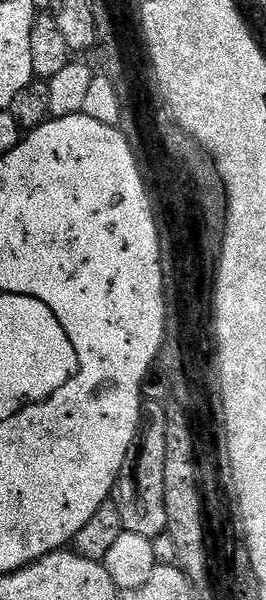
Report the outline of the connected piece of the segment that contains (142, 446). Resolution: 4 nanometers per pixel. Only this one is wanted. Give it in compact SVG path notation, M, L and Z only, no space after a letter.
M144 400L143 403L143 415L139 422L139 431L135 438L134 443L131 445L131 450L127 453L127 458L123 464L123 470L119 472L118 482L113 490L113 503L121 511L121 519L123 520L123 528L126 532L133 535L141 535L142 537L155 538L162 533L167 532L167 516L165 515L165 427L167 426L167 414L168 410L158 401Z

